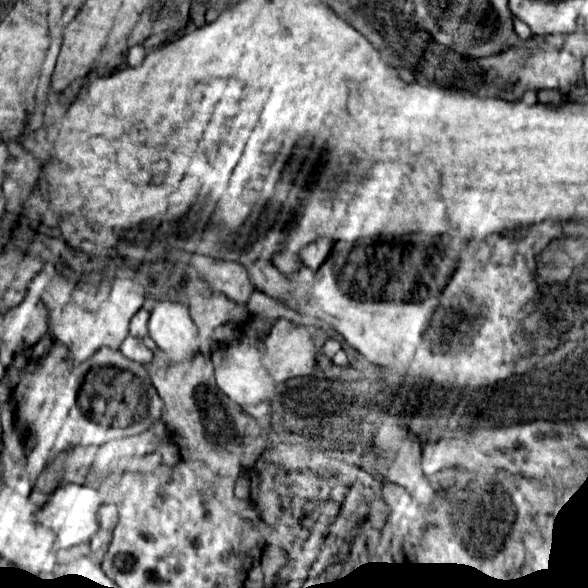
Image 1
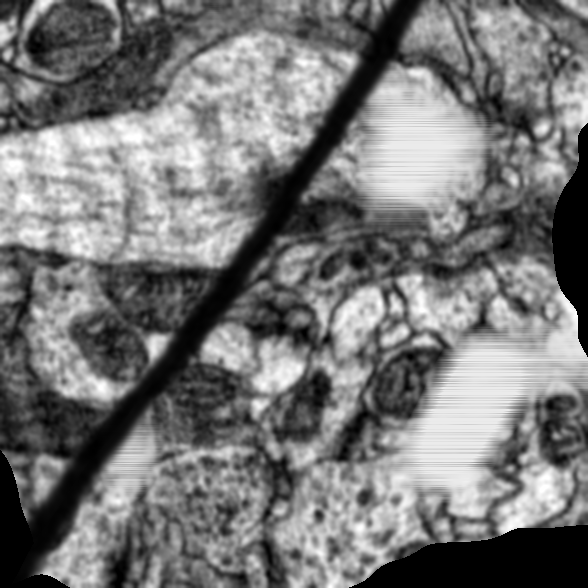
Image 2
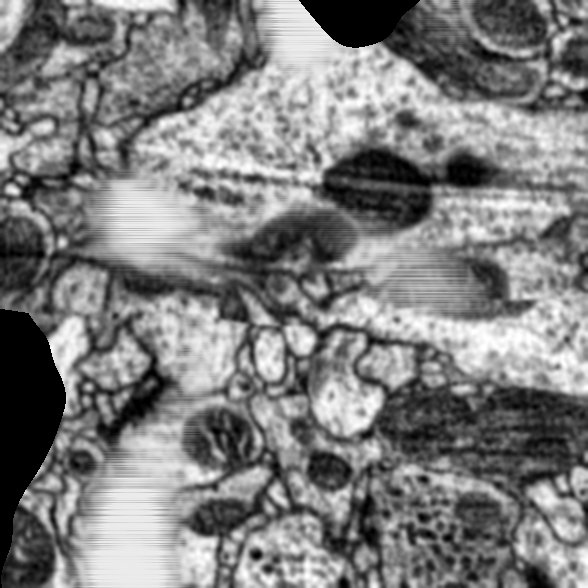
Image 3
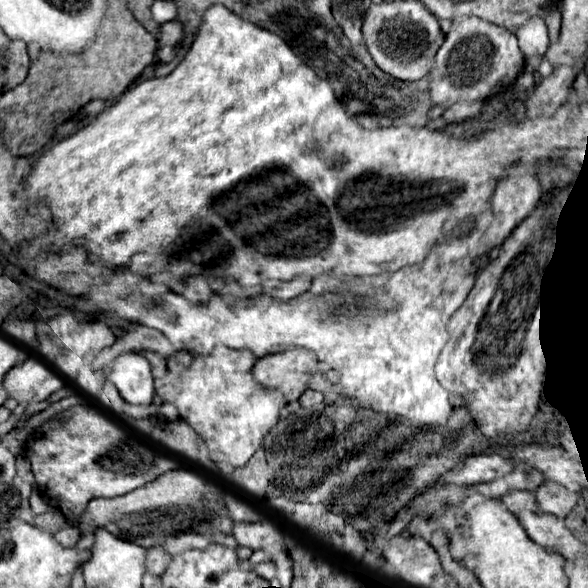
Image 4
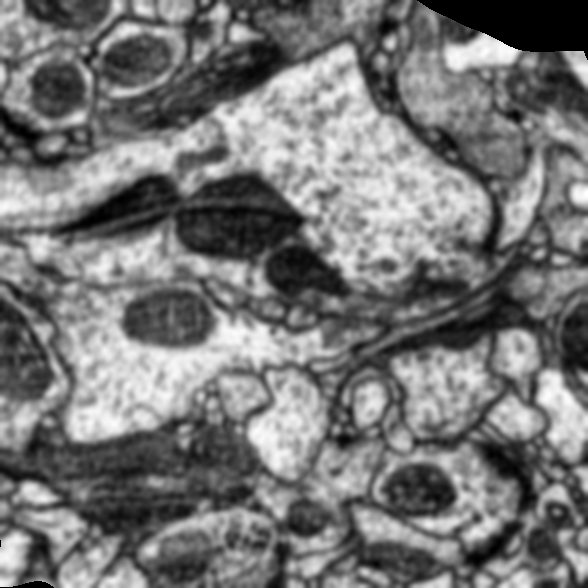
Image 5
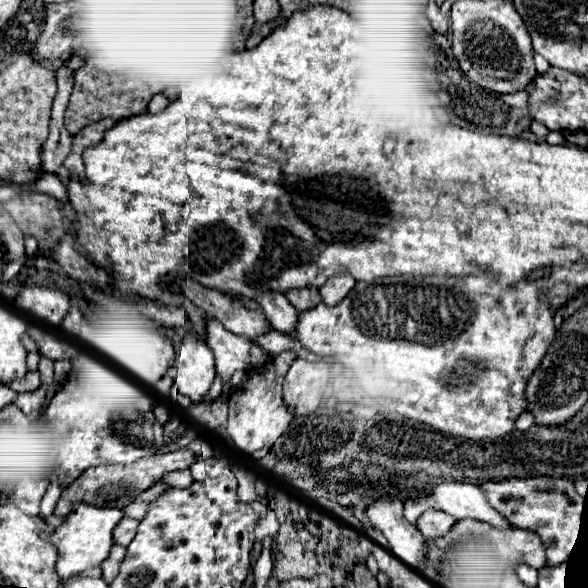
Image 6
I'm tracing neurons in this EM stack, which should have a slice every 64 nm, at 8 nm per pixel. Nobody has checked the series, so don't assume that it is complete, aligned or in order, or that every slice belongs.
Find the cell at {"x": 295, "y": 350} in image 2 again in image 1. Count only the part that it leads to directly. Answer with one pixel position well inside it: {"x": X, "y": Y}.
{"x": 240, "y": 372}

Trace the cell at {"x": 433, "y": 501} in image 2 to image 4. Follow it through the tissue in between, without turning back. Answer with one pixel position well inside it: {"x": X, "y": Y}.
{"x": 158, "y": 560}

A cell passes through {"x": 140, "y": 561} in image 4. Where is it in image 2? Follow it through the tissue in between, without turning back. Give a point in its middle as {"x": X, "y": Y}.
{"x": 477, "y": 488}

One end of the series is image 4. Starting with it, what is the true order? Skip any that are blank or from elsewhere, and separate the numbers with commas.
4, 5, 3, 6, 1, 2

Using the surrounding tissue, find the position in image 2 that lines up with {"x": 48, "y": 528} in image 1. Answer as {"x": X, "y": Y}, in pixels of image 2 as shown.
{"x": 500, "y": 499}

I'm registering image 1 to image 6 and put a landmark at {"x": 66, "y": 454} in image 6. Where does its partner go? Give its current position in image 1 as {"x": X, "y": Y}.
{"x": 43, "y": 434}

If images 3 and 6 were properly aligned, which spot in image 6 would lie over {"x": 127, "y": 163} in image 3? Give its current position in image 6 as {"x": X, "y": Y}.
{"x": 91, "y": 174}

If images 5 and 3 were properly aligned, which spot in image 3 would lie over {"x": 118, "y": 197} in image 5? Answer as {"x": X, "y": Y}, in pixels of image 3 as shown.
{"x": 490, "y": 156}

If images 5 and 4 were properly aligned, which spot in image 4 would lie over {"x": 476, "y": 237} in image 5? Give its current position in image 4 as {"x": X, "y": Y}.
{"x": 32, "y": 219}

